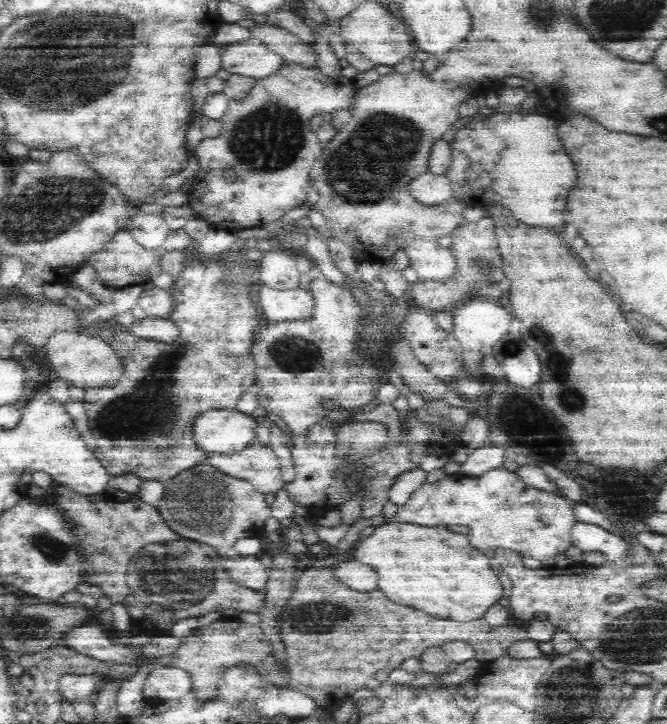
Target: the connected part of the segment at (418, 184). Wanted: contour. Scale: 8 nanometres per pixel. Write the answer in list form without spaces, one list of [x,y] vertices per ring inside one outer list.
[[[423,172],[409,182],[409,191],[422,204],[432,206],[450,199],[453,190],[448,176],[440,176],[433,172]]]

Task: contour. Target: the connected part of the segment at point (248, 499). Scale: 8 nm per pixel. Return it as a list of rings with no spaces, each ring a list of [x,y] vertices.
[[[206,462],[187,468],[167,480],[160,502],[155,507],[172,532],[211,546],[219,556],[233,555],[232,546],[239,538],[259,538],[264,533],[264,521],[271,514],[265,496],[256,492],[251,482],[232,478]]]

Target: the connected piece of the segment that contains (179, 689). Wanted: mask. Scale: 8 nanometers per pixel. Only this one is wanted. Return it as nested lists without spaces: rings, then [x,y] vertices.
[[[156,666],[146,678],[146,698],[160,698],[163,701],[182,699],[190,696],[189,674],[178,667]]]

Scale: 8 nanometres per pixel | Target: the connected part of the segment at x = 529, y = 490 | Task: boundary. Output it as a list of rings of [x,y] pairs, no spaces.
[[[500,465],[498,468],[488,469],[477,477],[450,478],[449,475],[434,482],[424,483],[412,494],[404,506],[399,507],[394,520],[408,521],[424,526],[464,526],[468,528],[468,546],[486,554],[496,548],[514,550],[521,557],[528,556],[550,564],[558,554],[564,554],[565,549],[572,546],[571,530],[577,523],[574,503],[564,498],[560,491],[541,489],[528,484],[516,472],[510,472]]]

